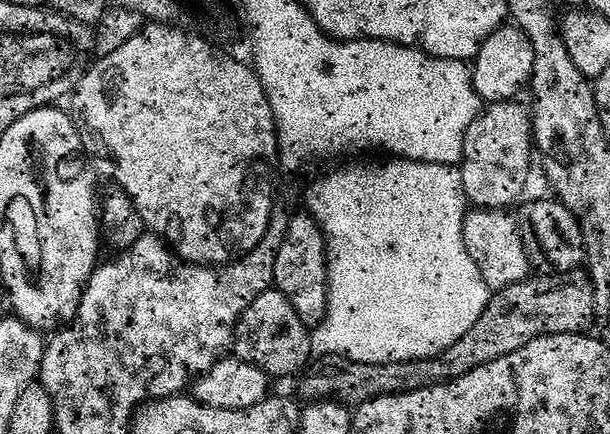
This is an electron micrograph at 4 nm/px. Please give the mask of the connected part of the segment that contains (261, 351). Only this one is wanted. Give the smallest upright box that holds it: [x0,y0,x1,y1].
[232,288,312,376]

